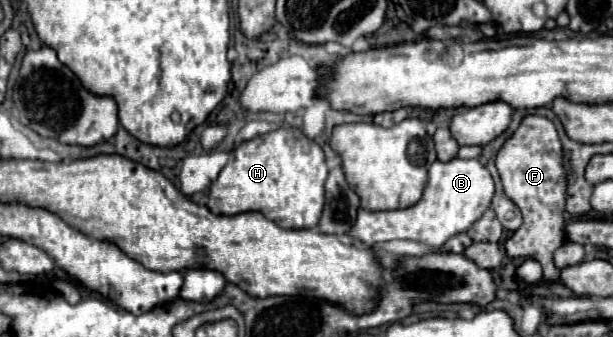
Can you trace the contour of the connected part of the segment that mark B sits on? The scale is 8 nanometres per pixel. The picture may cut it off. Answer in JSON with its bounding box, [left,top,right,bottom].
[349,157,495,247]

